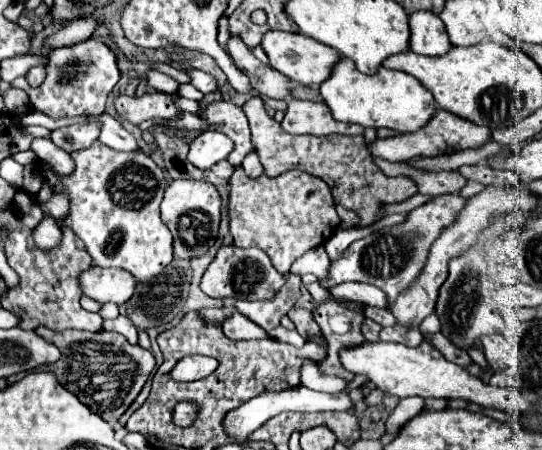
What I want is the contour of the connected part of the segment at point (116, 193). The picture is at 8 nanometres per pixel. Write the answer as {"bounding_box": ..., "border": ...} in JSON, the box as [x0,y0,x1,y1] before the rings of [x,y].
{"bounding_box":[43,141,173,281],"border":[[[101,141],[73,151],[71,157],[77,163],[71,177],[59,179],[49,169],[43,171],[45,181],[53,189],[63,189],[71,201],[69,217],[59,223],[73,229],[85,243],[95,265],[125,269],[137,281],[157,277],[173,261],[173,237],[159,217],[165,191],[163,171],[143,151],[121,153]]]}

